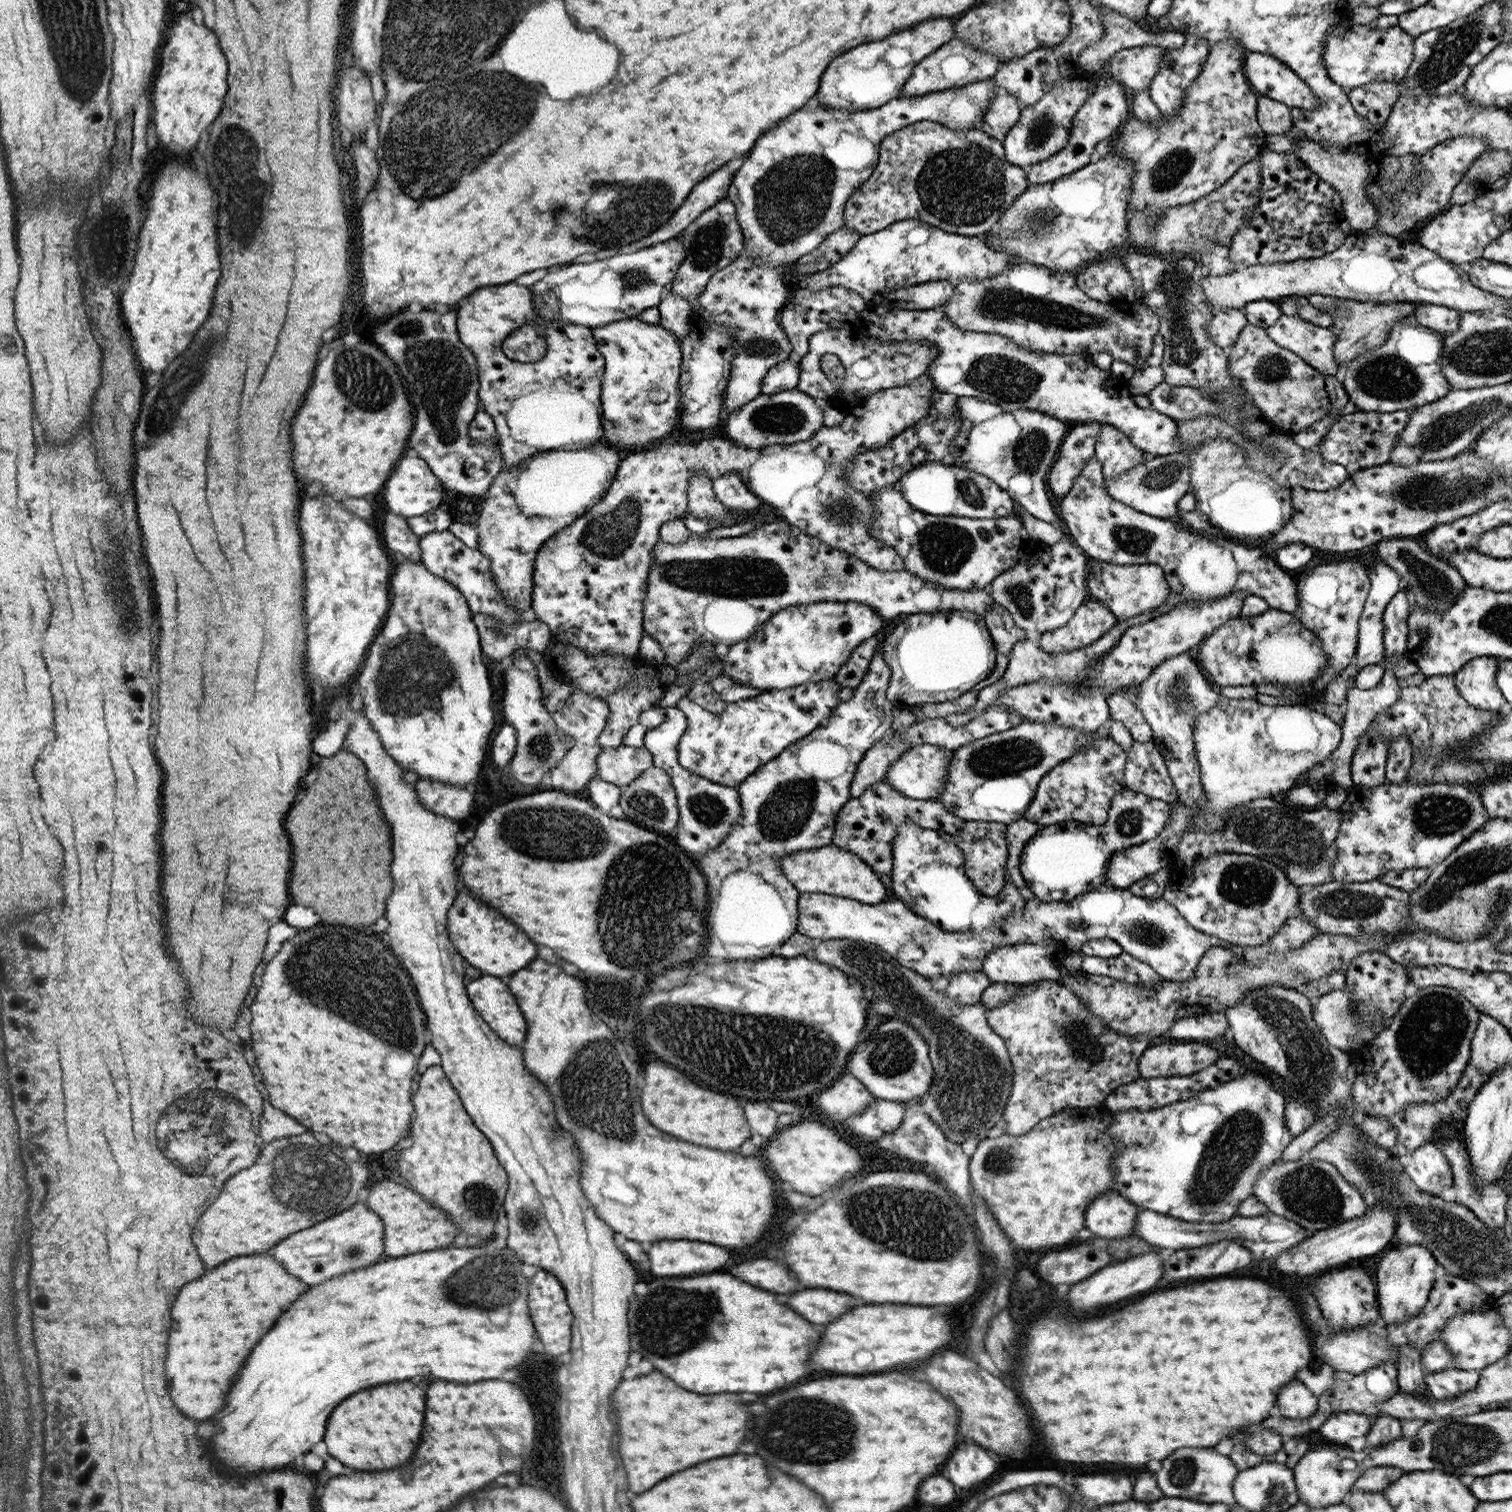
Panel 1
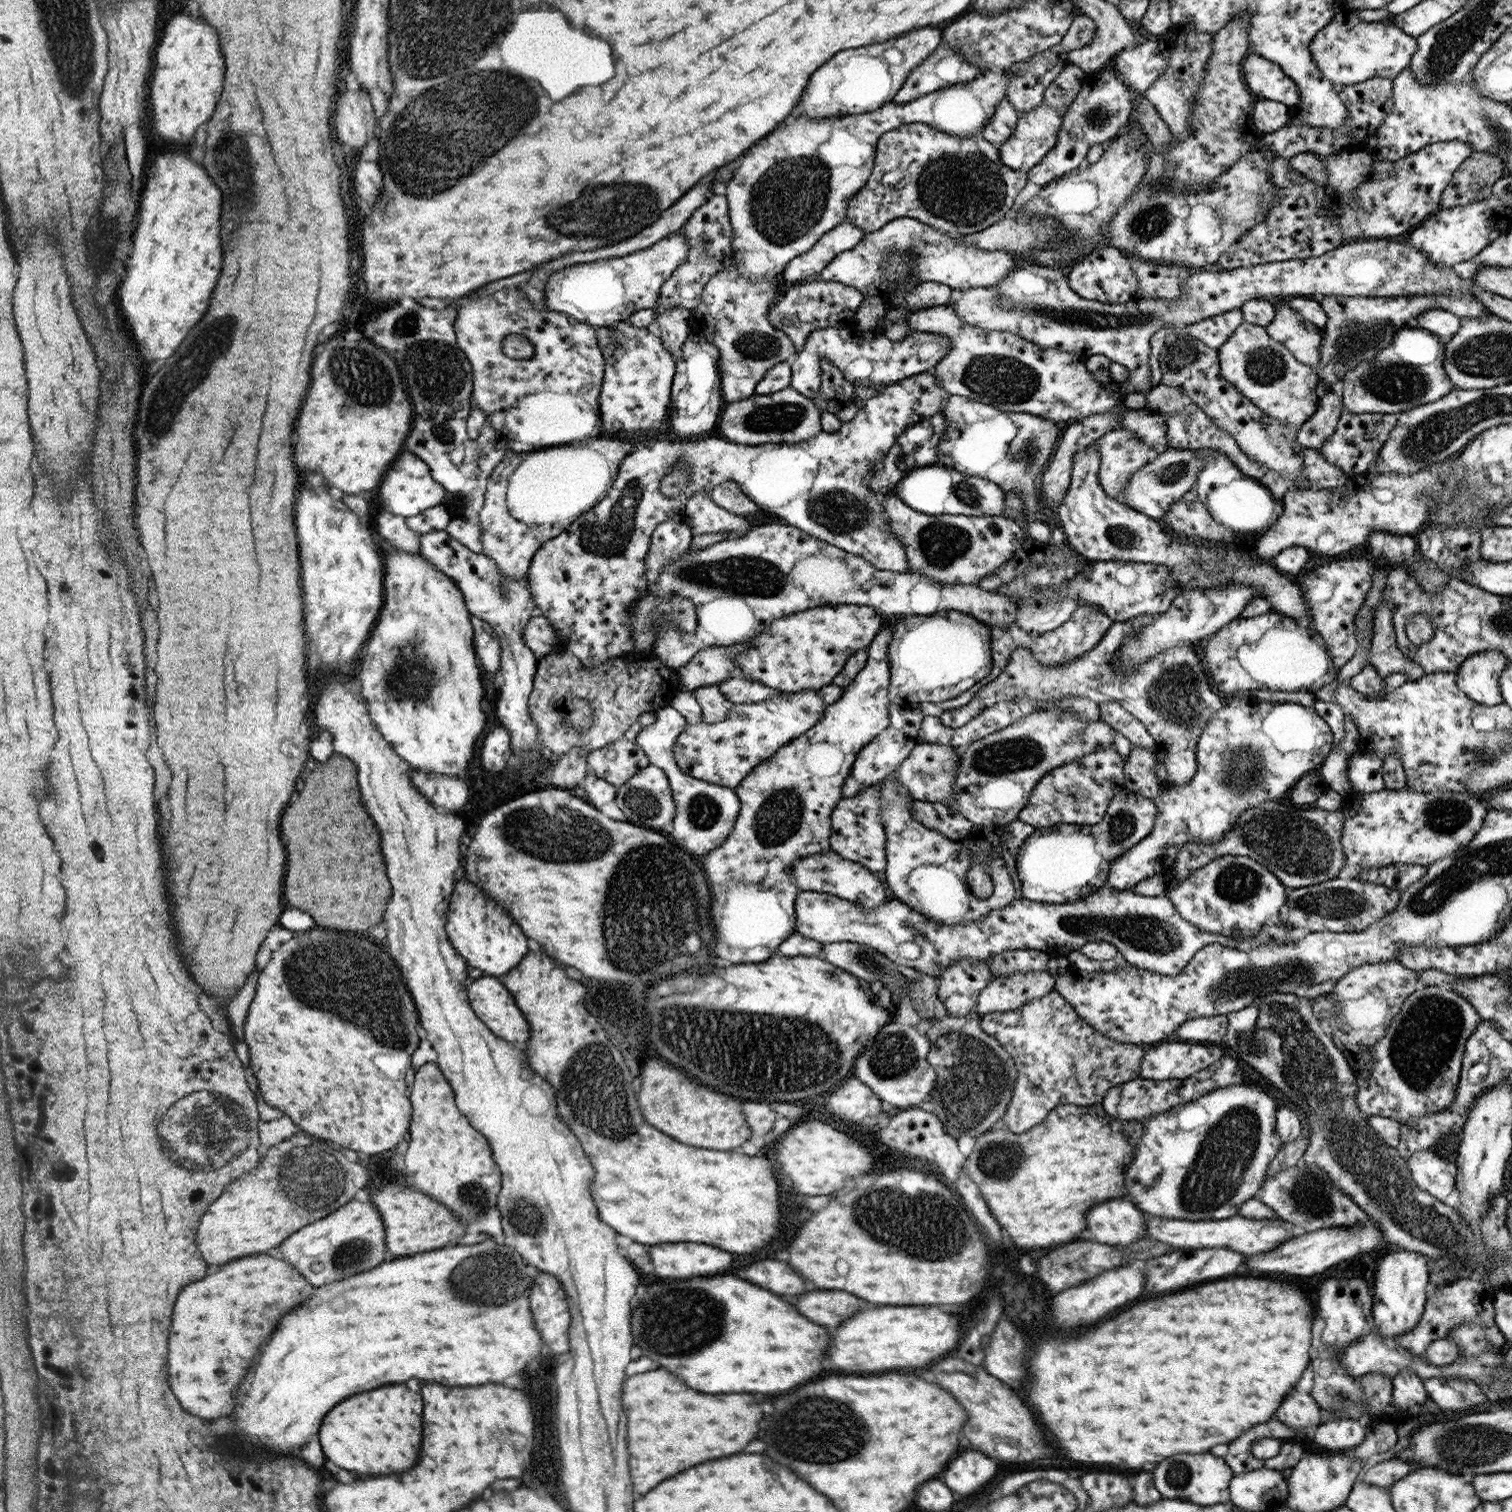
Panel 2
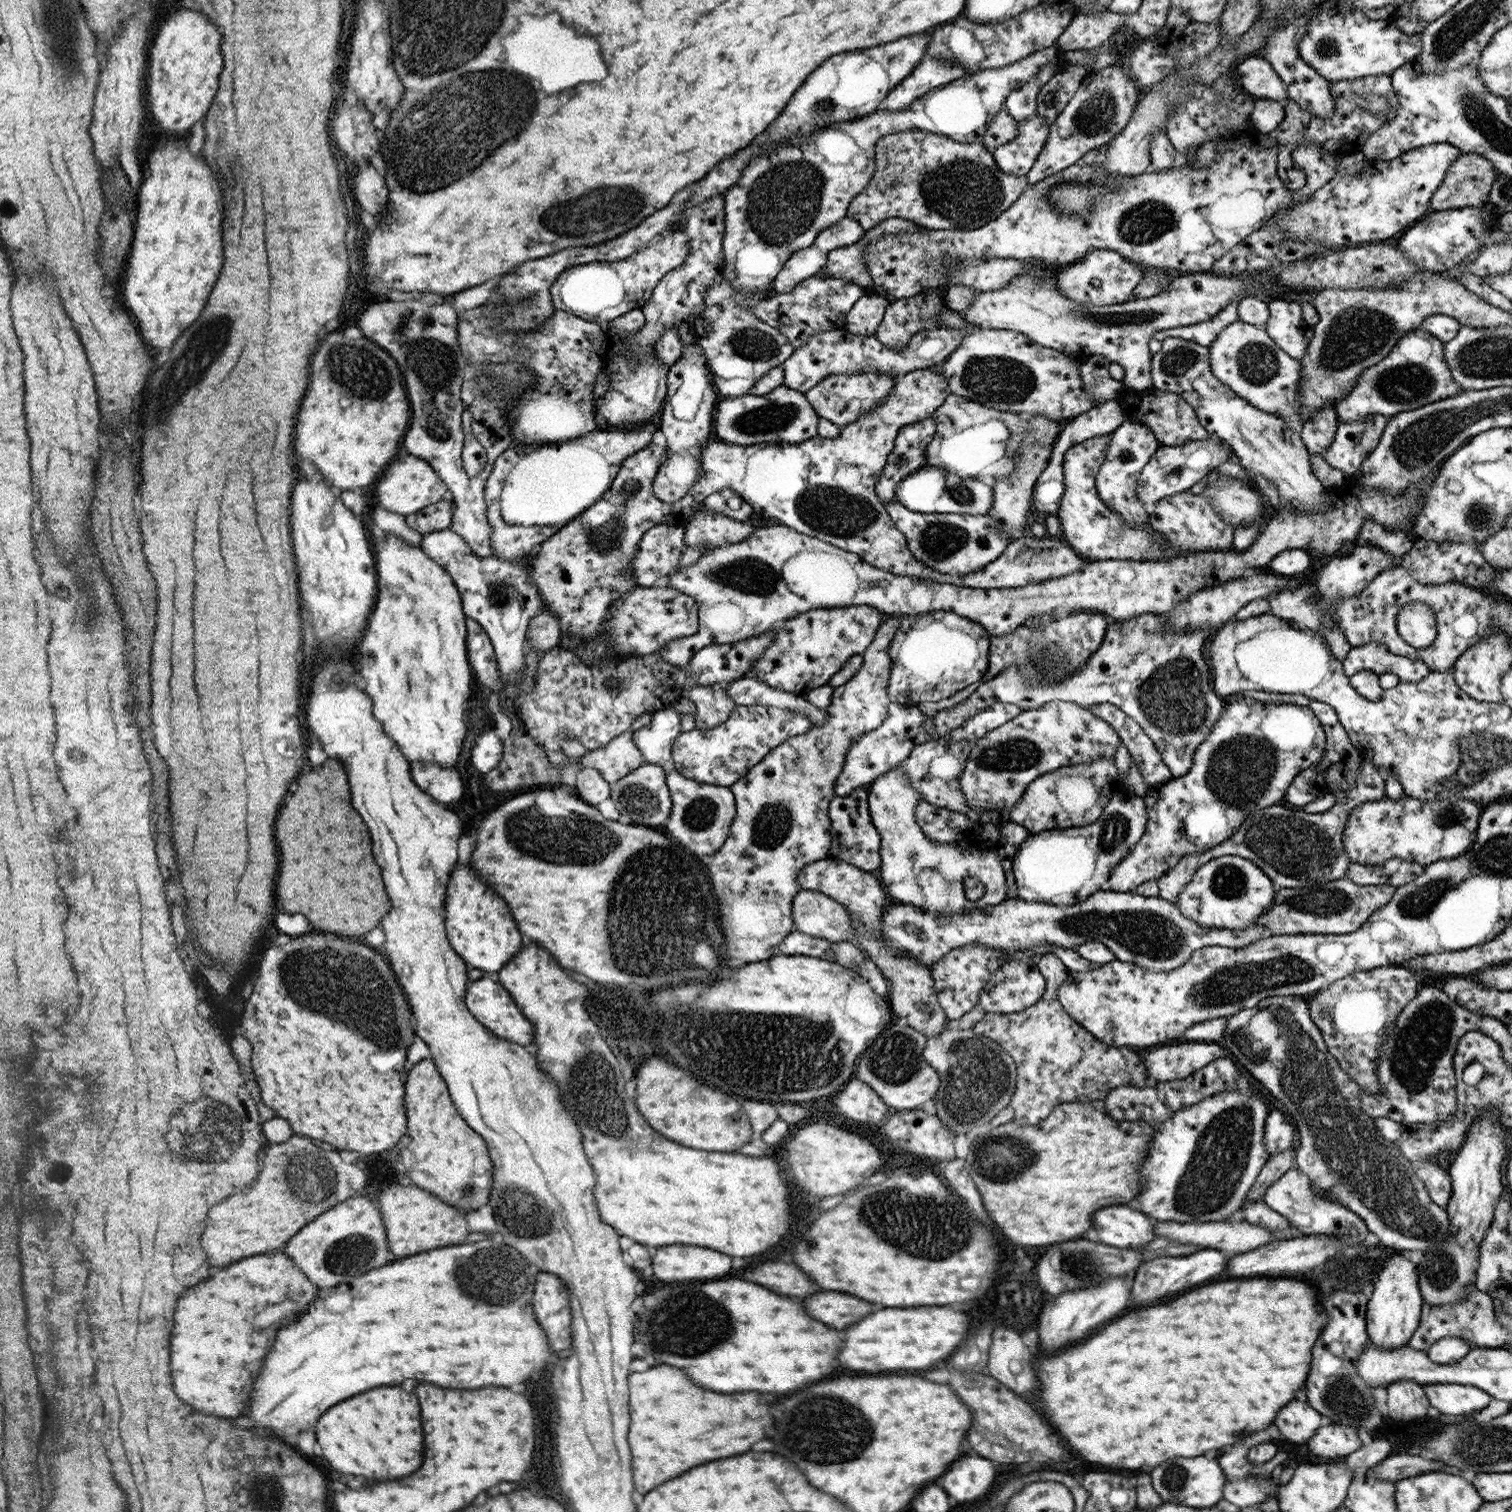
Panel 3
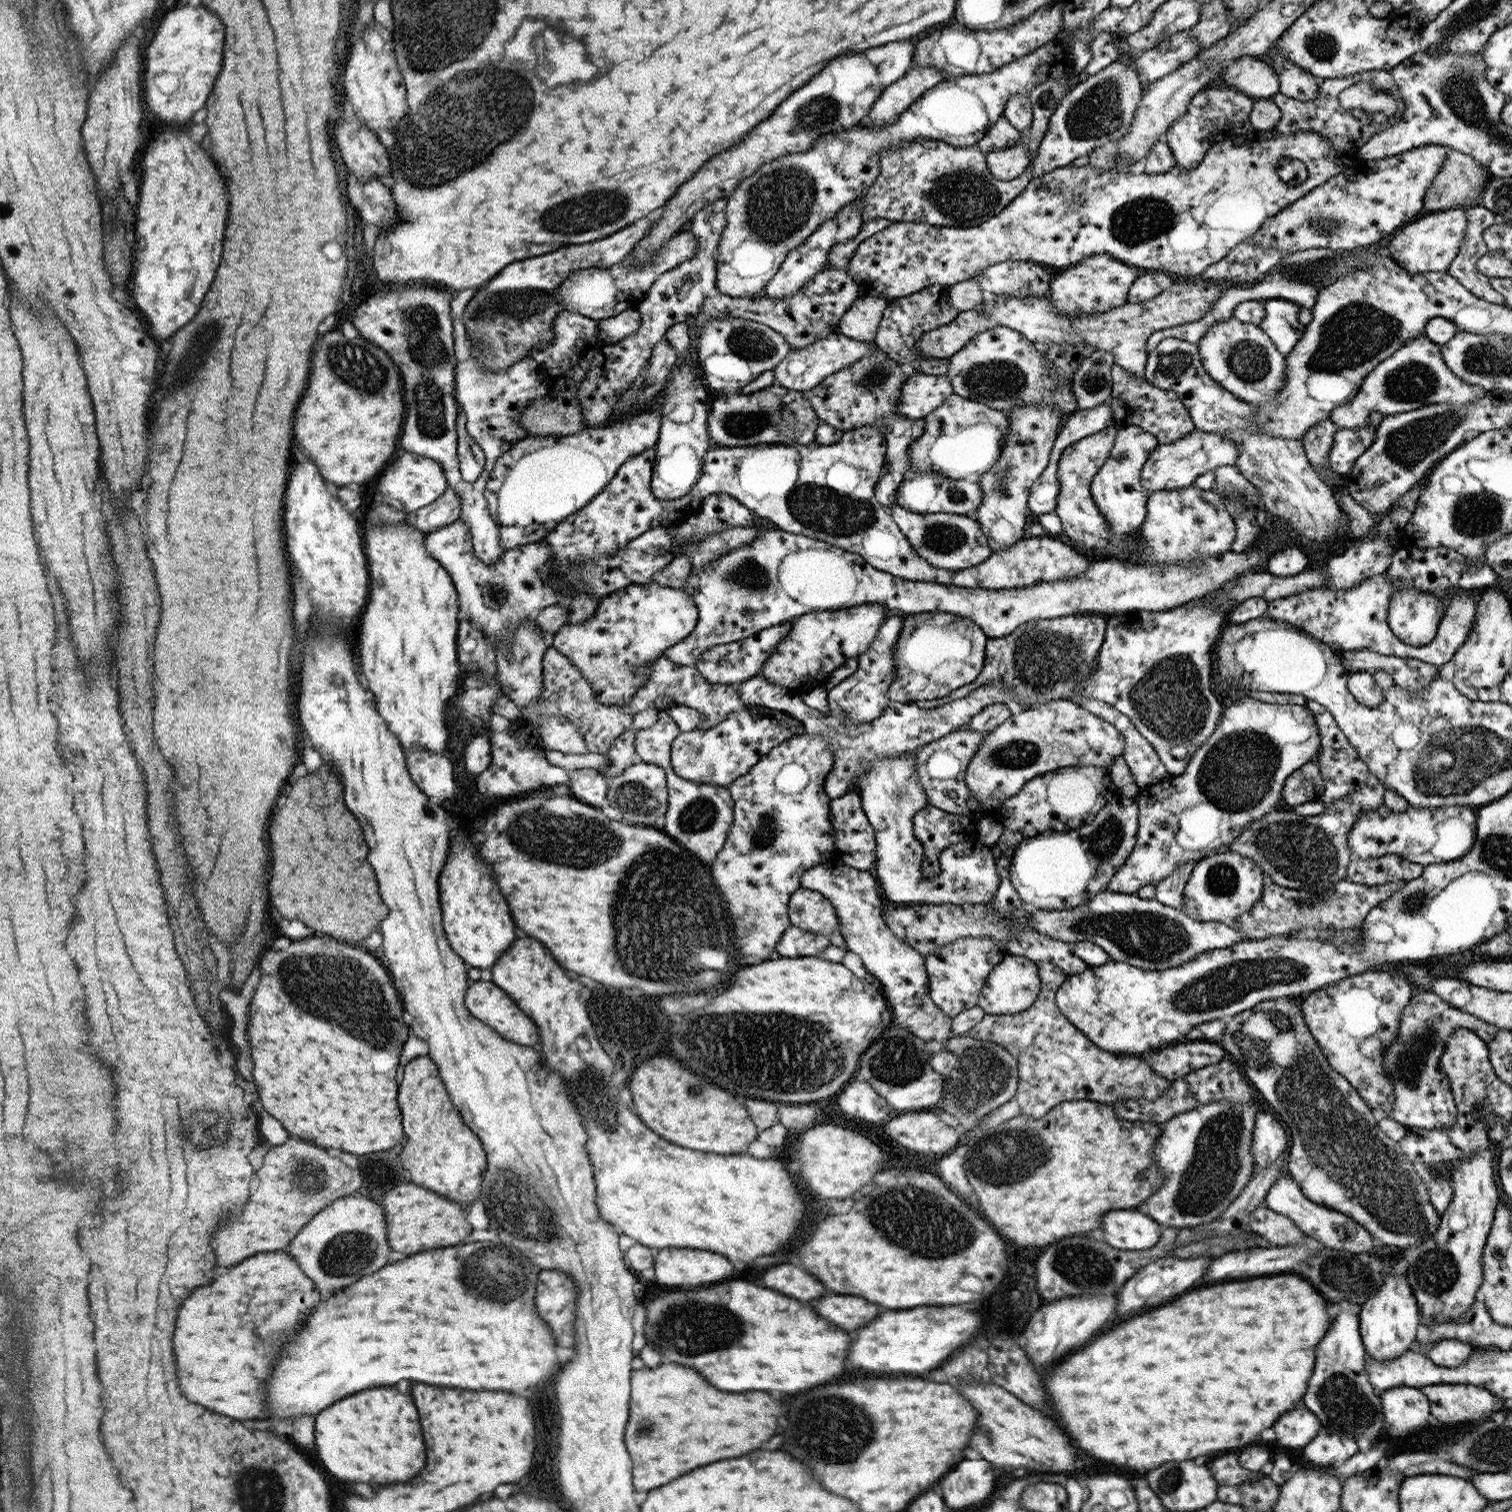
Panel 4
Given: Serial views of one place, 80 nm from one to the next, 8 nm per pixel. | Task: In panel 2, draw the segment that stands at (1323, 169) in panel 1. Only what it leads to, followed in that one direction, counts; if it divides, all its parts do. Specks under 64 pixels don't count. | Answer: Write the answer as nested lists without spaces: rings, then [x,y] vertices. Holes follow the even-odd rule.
[[[1362,147],[1353,148],[1351,150],[1343,151],[1337,154],[1316,155],[1318,155],[1319,159],[1323,162],[1327,175],[1329,176],[1327,178],[1326,187],[1330,187],[1335,191],[1344,193],[1345,201],[1348,204],[1353,203],[1353,200],[1355,199],[1353,198],[1353,192],[1362,181],[1365,181],[1367,174],[1373,170],[1372,163],[1375,156]]]

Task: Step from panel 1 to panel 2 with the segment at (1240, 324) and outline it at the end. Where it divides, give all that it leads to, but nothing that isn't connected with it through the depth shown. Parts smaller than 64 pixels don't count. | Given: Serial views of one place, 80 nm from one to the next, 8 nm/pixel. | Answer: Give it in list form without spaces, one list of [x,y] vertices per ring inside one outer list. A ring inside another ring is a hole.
[[[1230,309],[1228,312],[1200,322],[1186,325],[1179,332],[1197,338],[1210,348],[1217,349],[1232,334],[1232,331],[1242,322],[1241,309]]]

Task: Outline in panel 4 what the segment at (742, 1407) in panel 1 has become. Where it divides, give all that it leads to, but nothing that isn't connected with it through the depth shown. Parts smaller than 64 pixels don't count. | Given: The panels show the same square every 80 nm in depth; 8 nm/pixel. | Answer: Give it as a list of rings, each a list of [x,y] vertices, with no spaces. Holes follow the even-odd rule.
[[[662,1364],[656,1370],[632,1373],[634,1394],[630,1398],[626,1446],[634,1454],[634,1486],[638,1486],[638,1492],[664,1486],[694,1468],[752,1452],[776,1434],[778,1416],[786,1412],[784,1404],[772,1400],[766,1392],[720,1392],[690,1366]]]

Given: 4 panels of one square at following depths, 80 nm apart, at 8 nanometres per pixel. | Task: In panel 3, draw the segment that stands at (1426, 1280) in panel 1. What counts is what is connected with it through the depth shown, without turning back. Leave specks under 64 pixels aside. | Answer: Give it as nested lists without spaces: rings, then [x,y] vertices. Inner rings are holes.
[[[1402,1253],[1388,1260],[1380,1270],[1372,1296],[1367,1302],[1365,1319],[1369,1342],[1379,1348],[1400,1349],[1407,1346],[1407,1342],[1419,1327],[1422,1304],[1416,1265]]]

